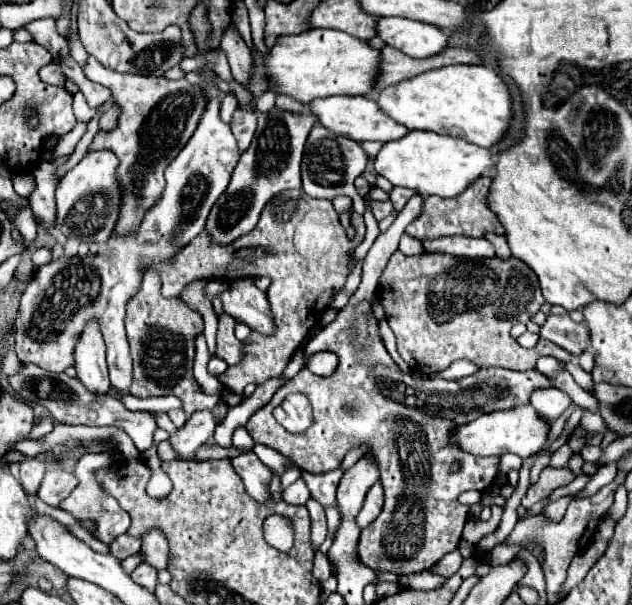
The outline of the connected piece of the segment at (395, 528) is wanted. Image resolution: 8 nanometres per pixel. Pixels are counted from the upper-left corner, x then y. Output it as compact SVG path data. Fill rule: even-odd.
M363 302L363 304L355 306L355 308L345 306L345 308L337 314L335 322L331 322L331 324L325 326L325 328L321 328L321 330L311 338L311 352L319 352L319 350L333 350L333 352L339 356L339 366L337 366L337 370L335 370L331 376L315 376L315 374L311 374L307 368L303 368L293 380L289 380L285 386L281 386L281 388L275 392L275 396L271 398L269 403L263 406L261 410L257 410L257 412L249 418L249 422L245 424L245 428L249 430L249 434L251 434L251 438L253 438L255 442L265 444L265 446L277 450L279 454L287 456L295 466L299 466L299 468L303 468L303 470L307 470L307 472L313 472L313 474L323 474L323 472L329 472L329 470L339 468L343 456L345 456L353 446L367 442L369 448L371 448L371 452L379 458L381 484L383 484L383 488L385 488L385 508L383 508L383 512L381 512L367 528L361 530L359 546L357 546L357 558L359 558L359 562L365 564L365 566L369 566L371 570L395 572L395 574L415 574L415 572L433 568L445 554L457 550L457 544L459 544L459 540L461 540L461 530L463 530L463 526L465 526L465 522L467 522L467 518L469 518L469 506L459 504L459 502L457 502L457 496L459 496L461 492L465 492L465 490L483 490L483 492L485 492L485 490L489 490L489 488L495 484L497 476L499 476L499 458L481 458L481 456L471 456L471 454L459 450L459 448L455 446L455 442L453 442L453 432L455 432L461 424L469 424L469 422L473 422L473 420L475 420L477 416L481 416L481 414L487 414L487 412L493 412L493 410L503 410L503 408L513 408L515 404L527 404L527 402L529 402L529 394L531 394L535 388L547 388L547 386L551 386L549 378L545 378L545 376L543 376L541 372L537 372L537 370L513 372L513 370L505 370L505 368L495 368L495 366L491 366L491 368L481 368L479 372L475 372L475 374L471 374L471 376L467 376L467 378L461 378L461 380L443 380L443 378L437 378L437 376L435 376L435 378L427 378L427 380L423 380L423 378L415 380L411 374L401 372L399 366L393 362L393 358L387 354L385 346L381 344L379 332L377 332L377 320L375 320L373 314L371 314L371 304L367 304L367 302ZM291 392L301 392L301 394L309 396L309 400L311 400L311 404L313 404L313 412L311 412L311 410L274 410L274 408L283 401L283 398L285 398L287 394L291 394ZM303 428L309 428L309 430L303 432L303 434L291 434L291 432L287 432L287 430L303 430ZM455 460L463 460L463 462L461 462L463 466L461 466L461 470L459 470L457 474L451 474L449 468L451 468L451 464L453 464Z

